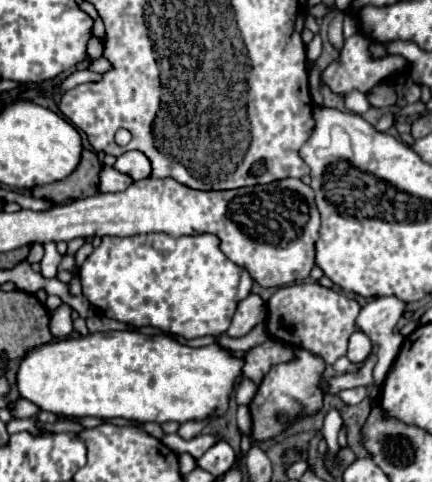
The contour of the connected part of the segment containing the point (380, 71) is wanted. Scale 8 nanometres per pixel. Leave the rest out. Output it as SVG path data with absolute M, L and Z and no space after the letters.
M354 34L350 36L338 58L332 60L326 70L322 72L322 84L328 86L334 94L340 94L340 96L348 96L352 90L360 90L362 94L368 94L376 84L380 84L382 80L390 80L394 76L402 76L410 70L410 64L402 58L402 56L382 56L382 58L376 58L372 52L370 52L370 46L372 46L372 40L368 40L364 34Z

